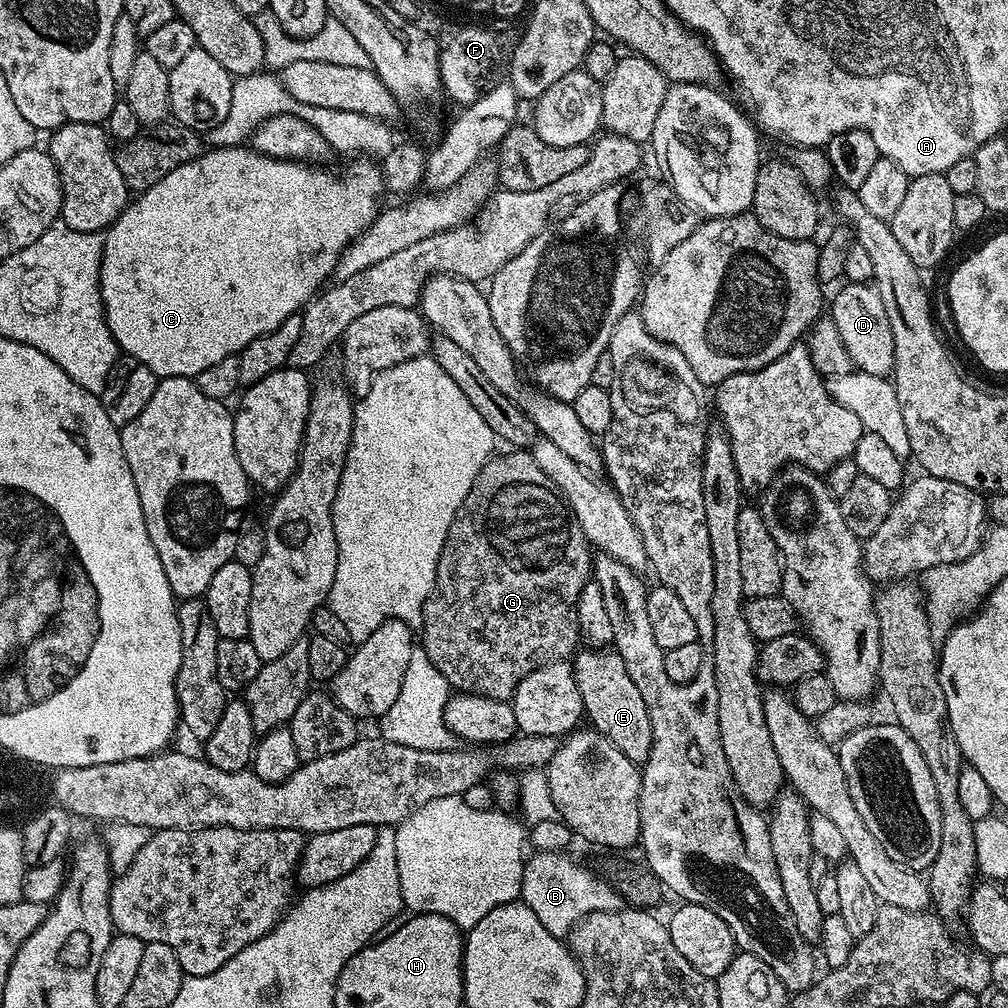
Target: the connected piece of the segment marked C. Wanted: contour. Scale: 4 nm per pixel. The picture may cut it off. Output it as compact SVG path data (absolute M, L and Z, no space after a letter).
M248 146L213 148L211 150L201 151L200 155L195 156L190 162L178 166L178 170L170 170L170 174L166 174L166 178L162 178L162 182L150 186L150 190L139 193L139 195L125 207L124 211L120 213L120 217L117 218L116 223L111 224L104 232L104 253L102 254L102 262L100 263L100 293L102 294L102 302L104 303L104 317L110 326L110 334L114 334L116 345L119 346L121 353L123 353L124 356L132 356L138 362L142 362L142 366L150 366L150 370L154 370L154 374L157 378L163 378L165 376L187 376L189 378L194 378L198 374L202 374L202 370L206 370L206 366L214 366L214 362L222 362L222 358L239 354L247 344L254 342L254 338L258 338L262 334L270 334L270 330L278 330L278 326L282 326L282 322L286 322L286 318L297 315L297 313L303 309L304 305L333 279L336 267L340 264L340 255L343 254L345 250L372 225L376 217L380 215L382 211L380 195L385 195L386 192L384 173L381 165L377 163L377 161L375 164L372 160L356 160L345 170L342 176L335 176L334 173L327 172L326 169L320 167L324 166L313 166L311 163L298 160L279 160L273 156L262 156L259 152Z

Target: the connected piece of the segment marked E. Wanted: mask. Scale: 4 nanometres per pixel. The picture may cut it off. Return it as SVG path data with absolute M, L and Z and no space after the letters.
M591 646L583 650L575 653L572 669L578 682L578 694L582 694L585 717L589 721L592 719L591 727L614 742L614 746L618 746L618 750L622 750L630 762L643 766L652 749L652 727L640 688L634 686L622 658L614 650Z

